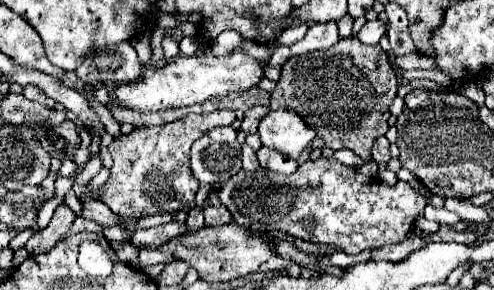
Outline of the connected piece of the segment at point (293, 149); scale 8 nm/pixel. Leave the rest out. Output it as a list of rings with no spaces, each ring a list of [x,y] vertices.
[[[286,108],[280,110],[270,110],[258,126],[258,134],[264,146],[272,150],[280,150],[288,154],[288,158],[298,158],[302,150],[312,142],[316,136],[312,128],[304,124],[304,120]]]

